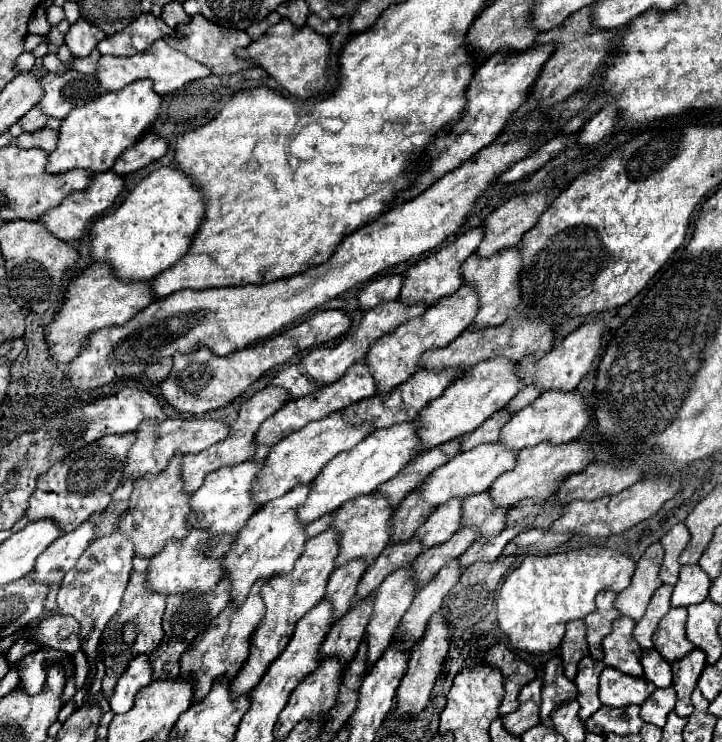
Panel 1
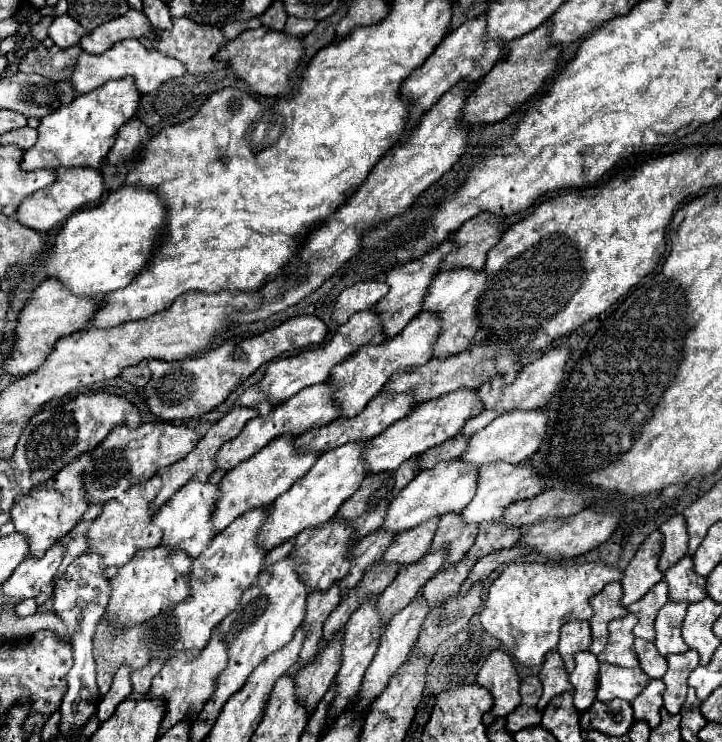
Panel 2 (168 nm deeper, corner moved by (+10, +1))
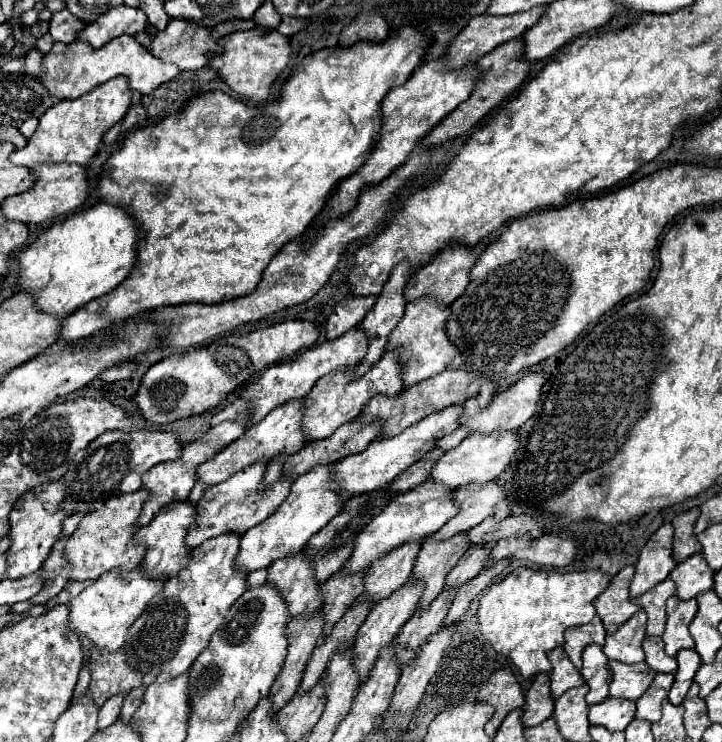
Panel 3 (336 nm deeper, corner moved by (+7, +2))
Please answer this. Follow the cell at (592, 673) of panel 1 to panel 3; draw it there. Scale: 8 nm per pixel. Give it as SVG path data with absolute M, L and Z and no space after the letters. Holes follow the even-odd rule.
M589 645L583 651L583 669L581 669L587 685L591 687L591 691L587 693L587 703L595 705L601 703L609 697L609 681L611 681L611 673L609 673L609 659L605 657L603 649L599 645Z

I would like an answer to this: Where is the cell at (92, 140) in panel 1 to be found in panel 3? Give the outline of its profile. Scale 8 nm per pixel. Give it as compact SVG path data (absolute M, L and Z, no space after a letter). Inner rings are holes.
M125 77L109 79L107 83L95 87L91 93L85 93L77 99L63 99L53 109L47 109L39 117L39 127L33 133L33 137L27 141L27 145L19 151L13 151L9 161L13 165L33 167L35 163L77 163L85 165L91 161L91 157L97 153L103 133L121 121L125 117L127 109L131 105L131 89L127 85Z

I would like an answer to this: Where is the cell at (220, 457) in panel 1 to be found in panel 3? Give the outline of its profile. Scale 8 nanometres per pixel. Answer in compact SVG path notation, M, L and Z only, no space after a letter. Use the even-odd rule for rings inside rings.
M223 421L215 427L211 427L201 439L187 443L181 449L181 457L177 461L167 461L167 463L159 463L153 469L149 469L149 473L145 473L143 479L143 487L149 491L149 499L145 501L141 515L137 519L137 525L147 525L165 505L171 505L173 501L185 501L195 485L195 471L201 463L209 461L211 457L215 457L221 449L225 449L227 445L231 445L235 439L239 439L245 433L245 425L237 423L237 421Z

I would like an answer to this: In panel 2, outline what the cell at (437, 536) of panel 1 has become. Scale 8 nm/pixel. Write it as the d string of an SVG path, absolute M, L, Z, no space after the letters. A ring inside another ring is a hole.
M438 518L434 522L424 522L422 526L414 526L414 530L406 530L406 534L398 534L390 548L384 552L384 562L410 564L420 560L428 550L434 538L434 530L438 528Z

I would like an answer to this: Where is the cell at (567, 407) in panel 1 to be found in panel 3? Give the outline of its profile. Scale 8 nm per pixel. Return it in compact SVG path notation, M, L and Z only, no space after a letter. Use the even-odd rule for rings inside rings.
M503 431L503 433L491 433L491 435L479 435L473 433L465 437L455 449L447 451L431 469L431 479L439 481L441 485L449 489L459 489L461 485L483 485L491 479L497 479L505 467L515 459L515 453L519 449L519 437L515 431Z

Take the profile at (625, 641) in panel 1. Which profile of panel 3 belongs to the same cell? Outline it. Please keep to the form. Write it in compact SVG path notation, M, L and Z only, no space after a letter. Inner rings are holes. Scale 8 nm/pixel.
M643 611L635 613L613 635L607 637L607 641L603 645L603 653L609 659L621 661L621 663L645 661L645 653L641 647L643 637L645 637L645 625L647 625L647 615Z

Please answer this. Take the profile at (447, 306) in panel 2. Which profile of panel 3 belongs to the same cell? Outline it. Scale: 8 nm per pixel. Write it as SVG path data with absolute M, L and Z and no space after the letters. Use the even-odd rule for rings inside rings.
M421 297L405 307L405 317L397 323L397 329L393 329L393 337L389 337L389 349L387 349L387 351L399 351L399 363L403 367L401 371L403 389L409 389L421 383L423 379L429 379L445 371L445 367L459 353L445 333L447 317L449 317L449 307L439 305L437 301L433 301L433 297Z

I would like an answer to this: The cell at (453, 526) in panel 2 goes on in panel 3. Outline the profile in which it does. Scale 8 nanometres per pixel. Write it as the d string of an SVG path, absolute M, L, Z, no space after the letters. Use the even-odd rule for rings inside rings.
M457 535L445 541L433 541L429 537L425 539L413 567L413 579L425 583L425 591L419 599L419 609L431 605L431 601L443 591L447 573L453 569L453 565L457 565L459 557L465 551L467 551L465 535Z

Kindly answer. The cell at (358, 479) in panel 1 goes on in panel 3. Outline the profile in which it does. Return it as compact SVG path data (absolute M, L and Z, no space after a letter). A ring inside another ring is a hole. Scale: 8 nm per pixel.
M321 465L297 479L291 485L287 499L277 507L273 515L269 515L263 523L251 527L245 535L241 535L241 547L235 557L235 567L239 571L251 573L257 569L269 567L277 559L291 557L305 549L311 535L315 535L321 527L325 527L343 507L341 497L329 489L329 479L333 473L333 465Z

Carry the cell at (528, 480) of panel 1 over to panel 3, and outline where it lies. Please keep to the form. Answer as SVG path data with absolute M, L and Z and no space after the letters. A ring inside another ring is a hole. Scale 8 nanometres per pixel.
M489 481L487 485L465 485L453 491L451 499L459 507L459 513L447 521L437 533L431 535L435 541L445 541L453 535L465 533L471 527L485 521L485 517L491 517L501 501L505 501L505 491L495 483Z

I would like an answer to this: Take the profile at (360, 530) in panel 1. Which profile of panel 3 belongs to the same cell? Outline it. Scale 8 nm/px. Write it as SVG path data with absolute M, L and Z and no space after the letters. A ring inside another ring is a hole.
M297 553L295 557L279 559L269 565L267 583L281 591L291 617L309 617L321 609L319 585L313 575L313 561L309 561L305 553Z

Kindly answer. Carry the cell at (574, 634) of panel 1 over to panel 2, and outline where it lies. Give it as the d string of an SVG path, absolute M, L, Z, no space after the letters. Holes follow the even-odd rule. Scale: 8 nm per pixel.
M570 620L560 630L558 652L564 660L566 672L574 670L574 654L588 650L590 646L590 626L584 620Z

